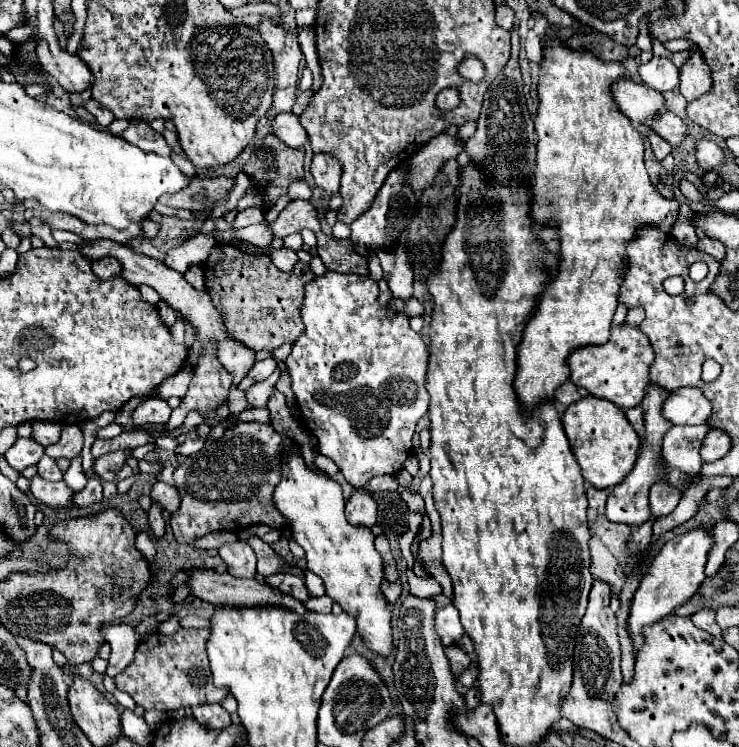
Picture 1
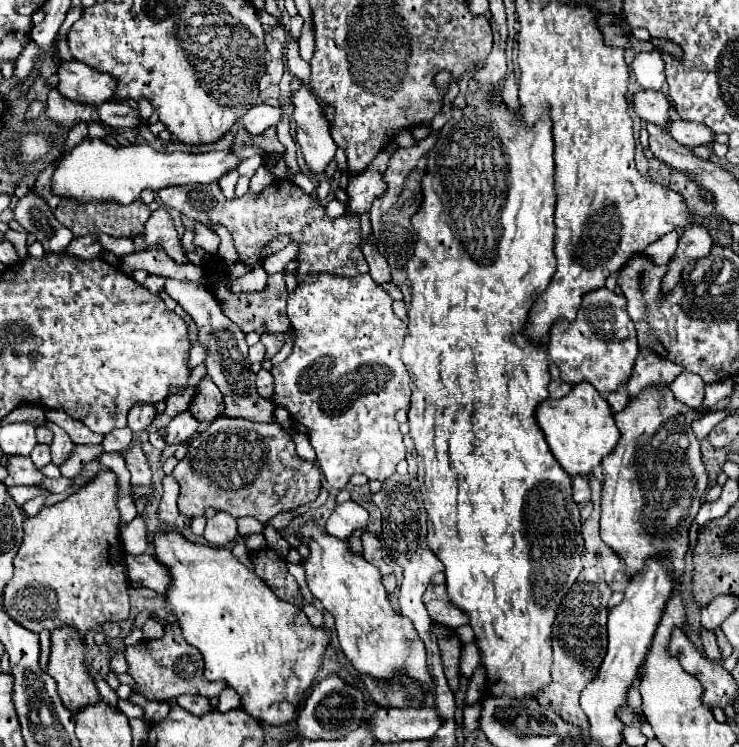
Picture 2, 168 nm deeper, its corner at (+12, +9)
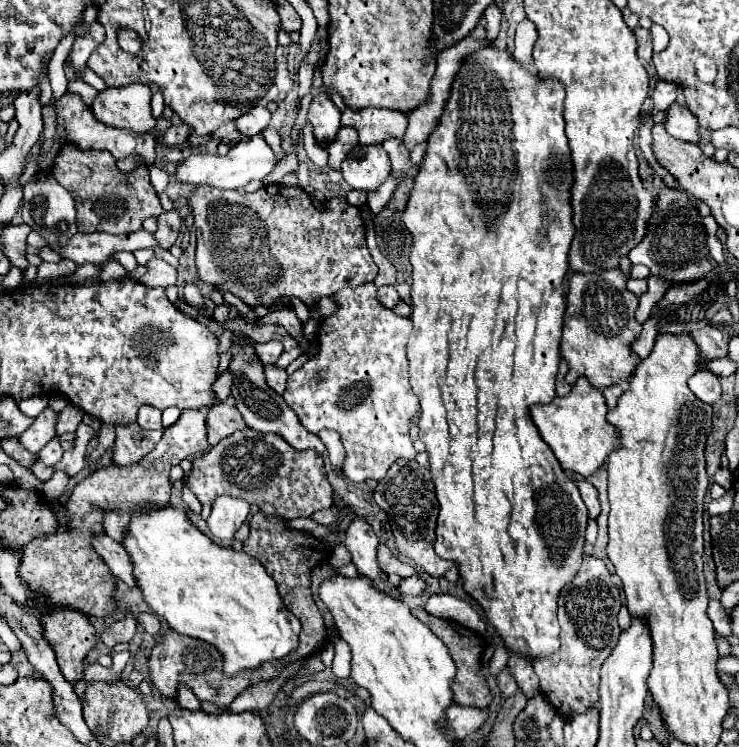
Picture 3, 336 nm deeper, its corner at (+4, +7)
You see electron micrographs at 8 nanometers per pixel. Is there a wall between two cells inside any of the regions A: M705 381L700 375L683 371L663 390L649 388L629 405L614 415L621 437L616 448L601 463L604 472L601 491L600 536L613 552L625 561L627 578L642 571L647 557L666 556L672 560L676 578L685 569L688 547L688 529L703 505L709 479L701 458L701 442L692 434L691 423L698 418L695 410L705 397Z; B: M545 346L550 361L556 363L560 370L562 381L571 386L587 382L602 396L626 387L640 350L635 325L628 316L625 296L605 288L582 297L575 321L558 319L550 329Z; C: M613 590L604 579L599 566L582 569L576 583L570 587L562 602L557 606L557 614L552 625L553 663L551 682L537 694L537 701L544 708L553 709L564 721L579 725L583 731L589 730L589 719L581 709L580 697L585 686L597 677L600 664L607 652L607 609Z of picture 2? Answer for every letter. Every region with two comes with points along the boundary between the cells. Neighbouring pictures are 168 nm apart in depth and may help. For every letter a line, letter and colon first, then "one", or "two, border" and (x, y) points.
A: two, border (669, 386), (669, 391), (678, 401), (690, 406), (694, 410)
B: one
C: one

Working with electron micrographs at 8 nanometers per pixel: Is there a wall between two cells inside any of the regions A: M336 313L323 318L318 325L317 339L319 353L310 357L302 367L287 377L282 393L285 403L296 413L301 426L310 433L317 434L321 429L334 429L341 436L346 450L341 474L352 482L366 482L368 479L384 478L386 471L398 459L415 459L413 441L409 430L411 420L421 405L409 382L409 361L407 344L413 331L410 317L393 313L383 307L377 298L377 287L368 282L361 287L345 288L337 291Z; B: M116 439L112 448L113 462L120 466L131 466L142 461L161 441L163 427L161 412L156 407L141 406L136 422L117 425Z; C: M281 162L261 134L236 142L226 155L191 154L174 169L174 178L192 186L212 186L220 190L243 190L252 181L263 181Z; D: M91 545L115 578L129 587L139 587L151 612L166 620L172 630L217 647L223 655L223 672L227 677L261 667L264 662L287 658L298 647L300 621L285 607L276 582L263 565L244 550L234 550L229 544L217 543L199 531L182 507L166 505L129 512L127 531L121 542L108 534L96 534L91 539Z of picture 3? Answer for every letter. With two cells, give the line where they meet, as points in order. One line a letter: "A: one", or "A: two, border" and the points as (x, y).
A: one
B: two, border (136, 422), (145, 429), (161, 431)
C: one
D: two, border (121, 542), (120, 544), (131, 561), (132, 572), (137, 585)

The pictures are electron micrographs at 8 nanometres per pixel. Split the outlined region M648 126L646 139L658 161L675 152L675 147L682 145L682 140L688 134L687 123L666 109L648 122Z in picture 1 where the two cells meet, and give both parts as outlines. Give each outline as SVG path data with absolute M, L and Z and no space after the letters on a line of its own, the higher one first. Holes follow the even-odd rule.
M661 110L658 116L651 122L648 122L649 129L654 130L666 142L669 142L672 147L682 145L682 140L688 134L688 126L684 120L681 120L676 114L668 110Z
M648 129L646 139L650 142L650 147L654 151L655 158L661 161L666 155L675 152L675 147L672 147L669 142L656 134L654 130Z

